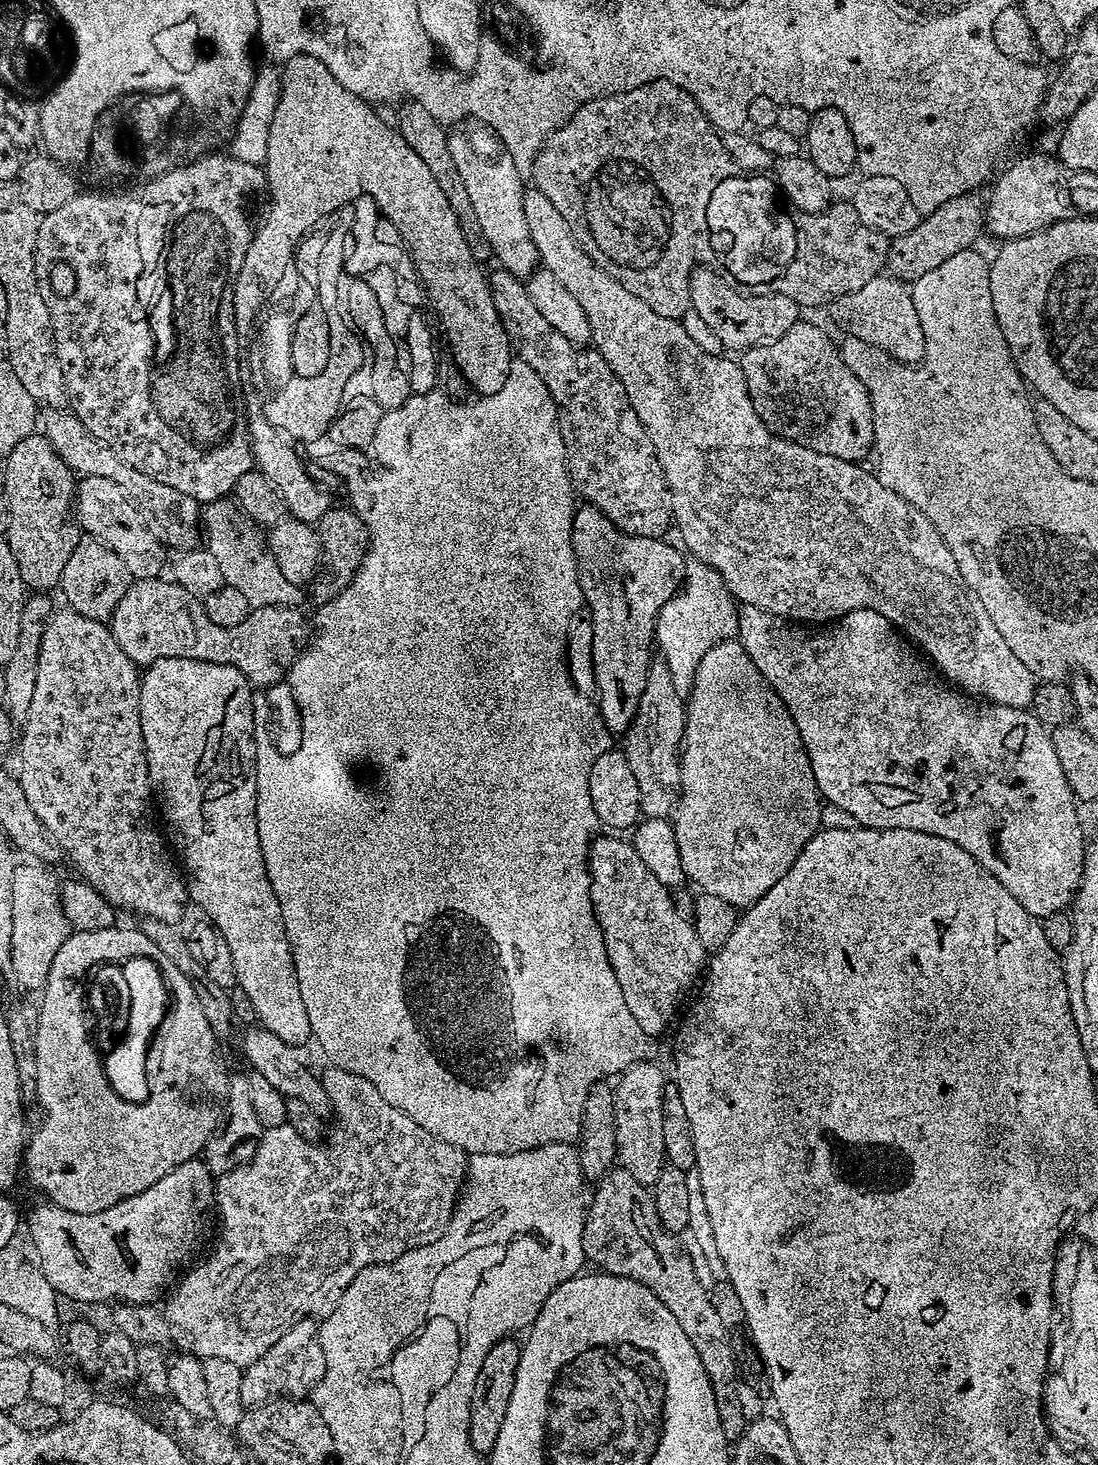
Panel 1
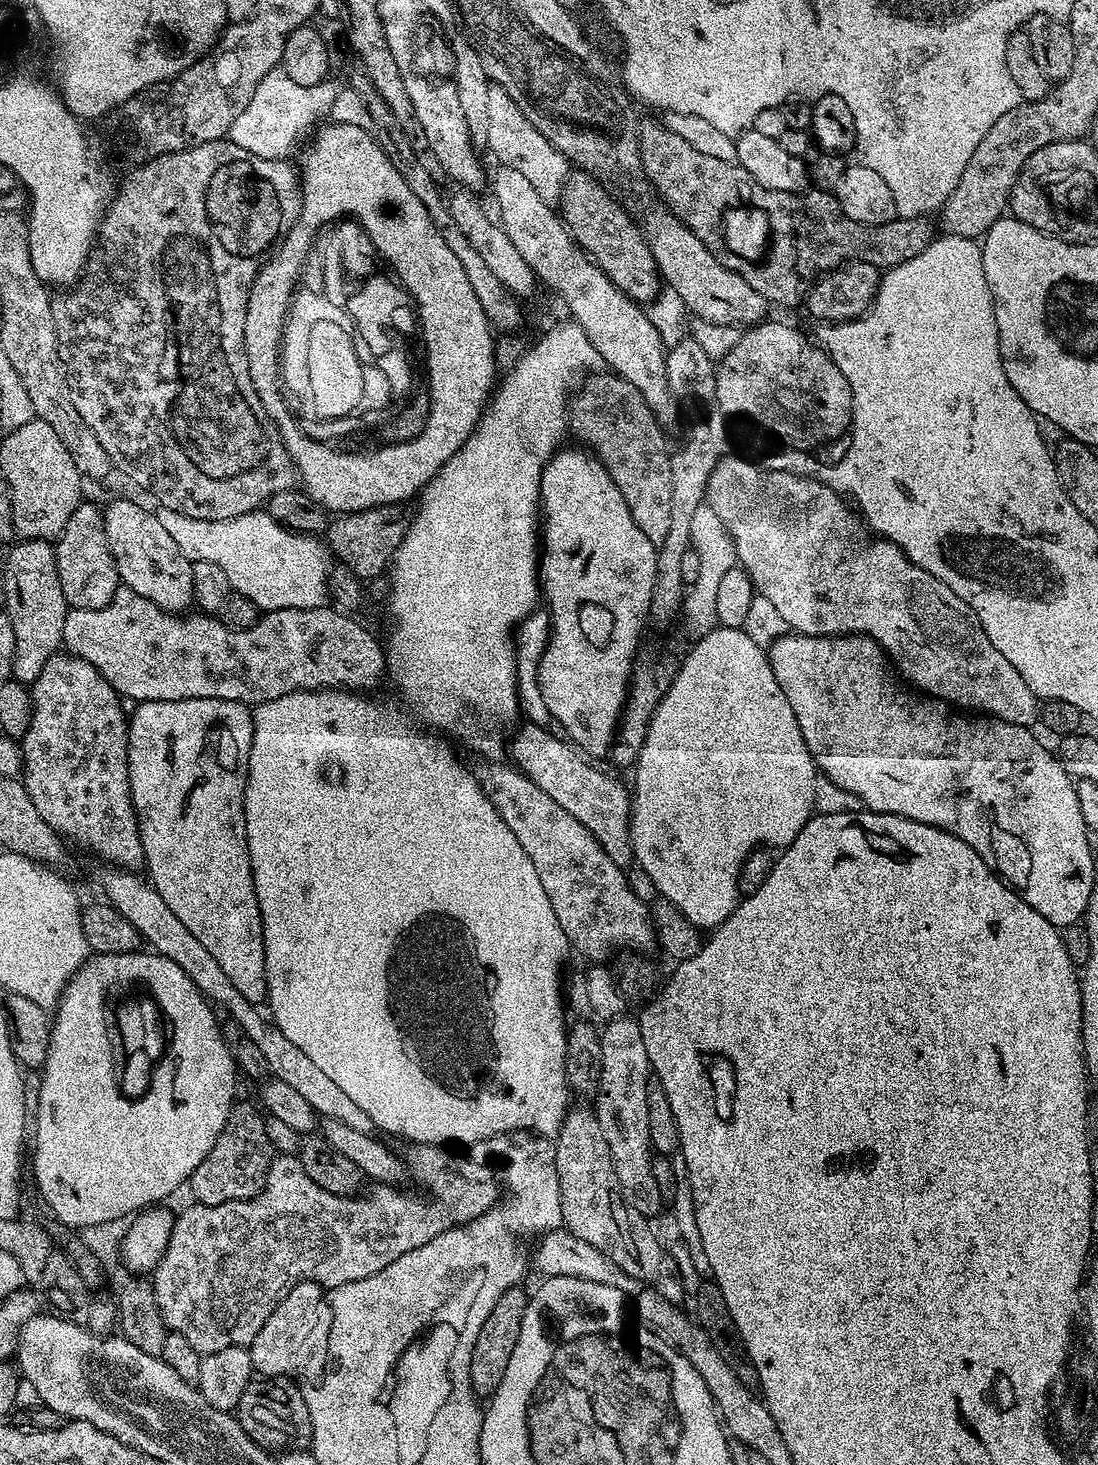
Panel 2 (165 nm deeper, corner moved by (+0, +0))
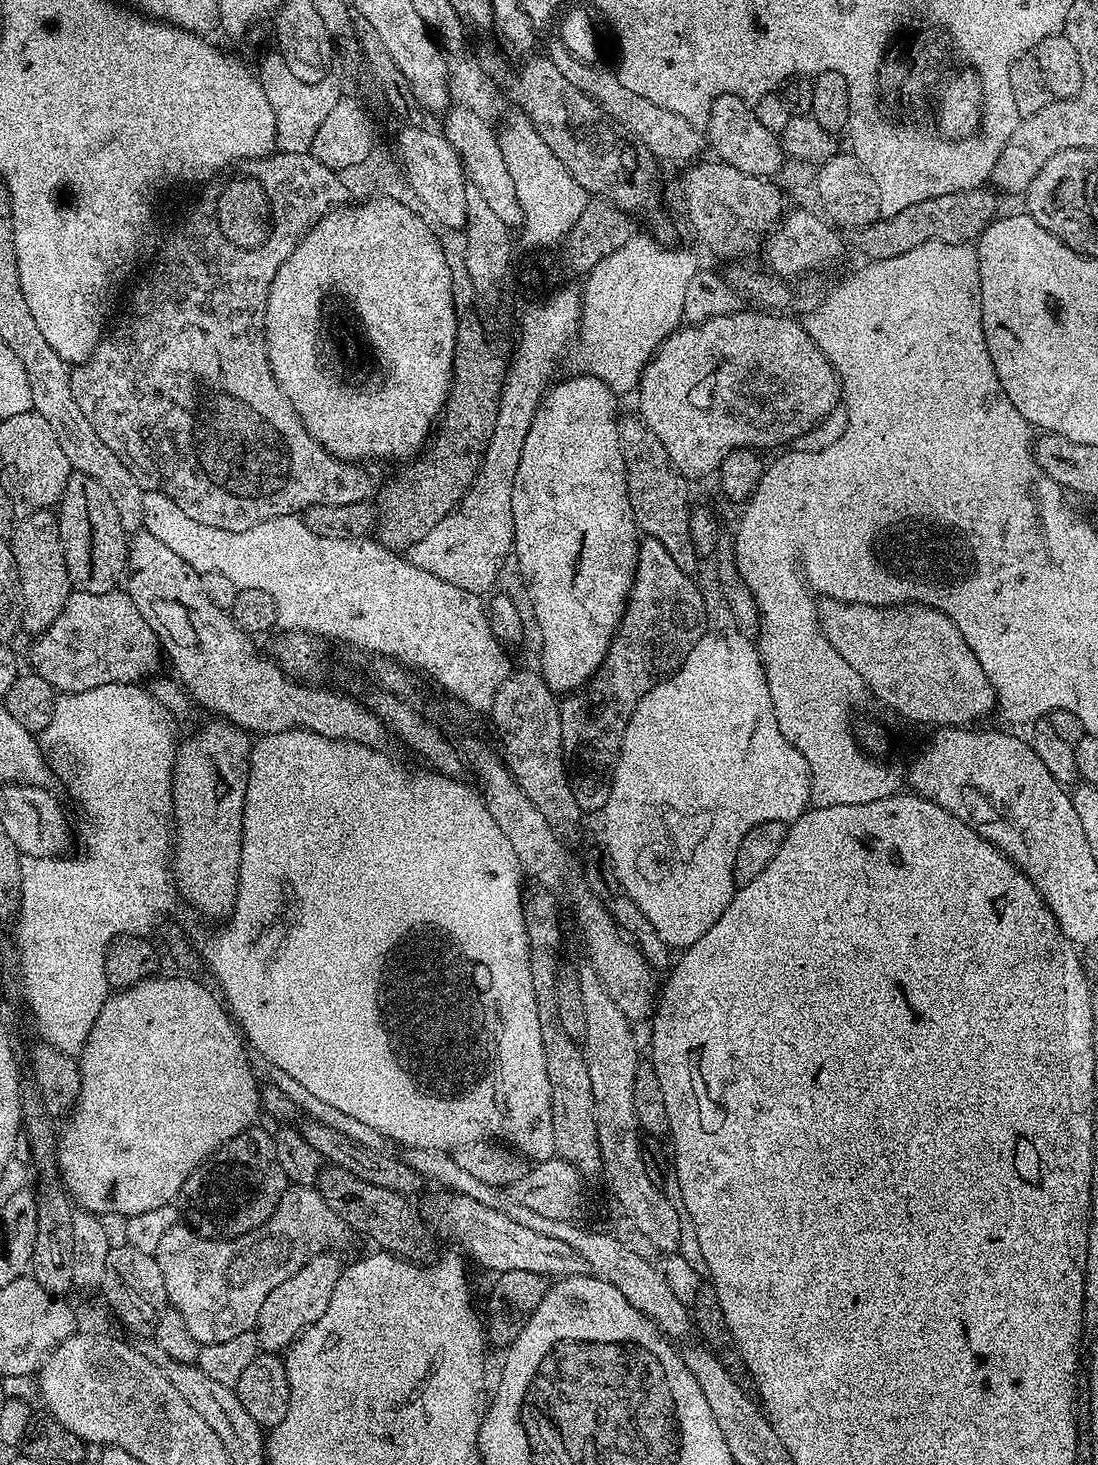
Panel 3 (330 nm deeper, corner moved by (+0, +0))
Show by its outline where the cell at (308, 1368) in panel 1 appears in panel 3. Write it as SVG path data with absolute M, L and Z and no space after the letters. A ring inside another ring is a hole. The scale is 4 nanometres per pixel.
M327 1251L310 1258L310 1262L290 1274L290 1278L282 1282L282 1286L274 1286L274 1290L266 1294L266 1302L262 1302L254 1329L263 1351L283 1353L305 1330L314 1326L314 1322L318 1322L322 1314L326 1314L326 1306L330 1306L330 1294L334 1294L334 1286L342 1271L342 1263L340 1264L338 1257L340 1256Z

